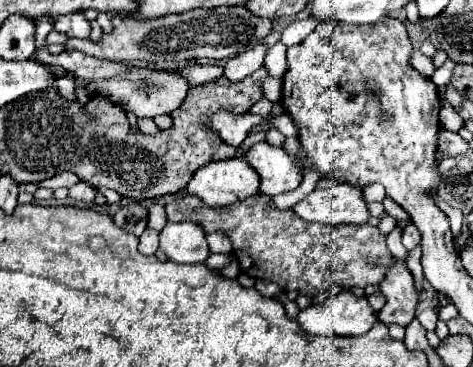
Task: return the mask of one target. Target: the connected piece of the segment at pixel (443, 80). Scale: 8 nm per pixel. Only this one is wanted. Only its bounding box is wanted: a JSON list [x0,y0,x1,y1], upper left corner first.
[431,59,455,87]

